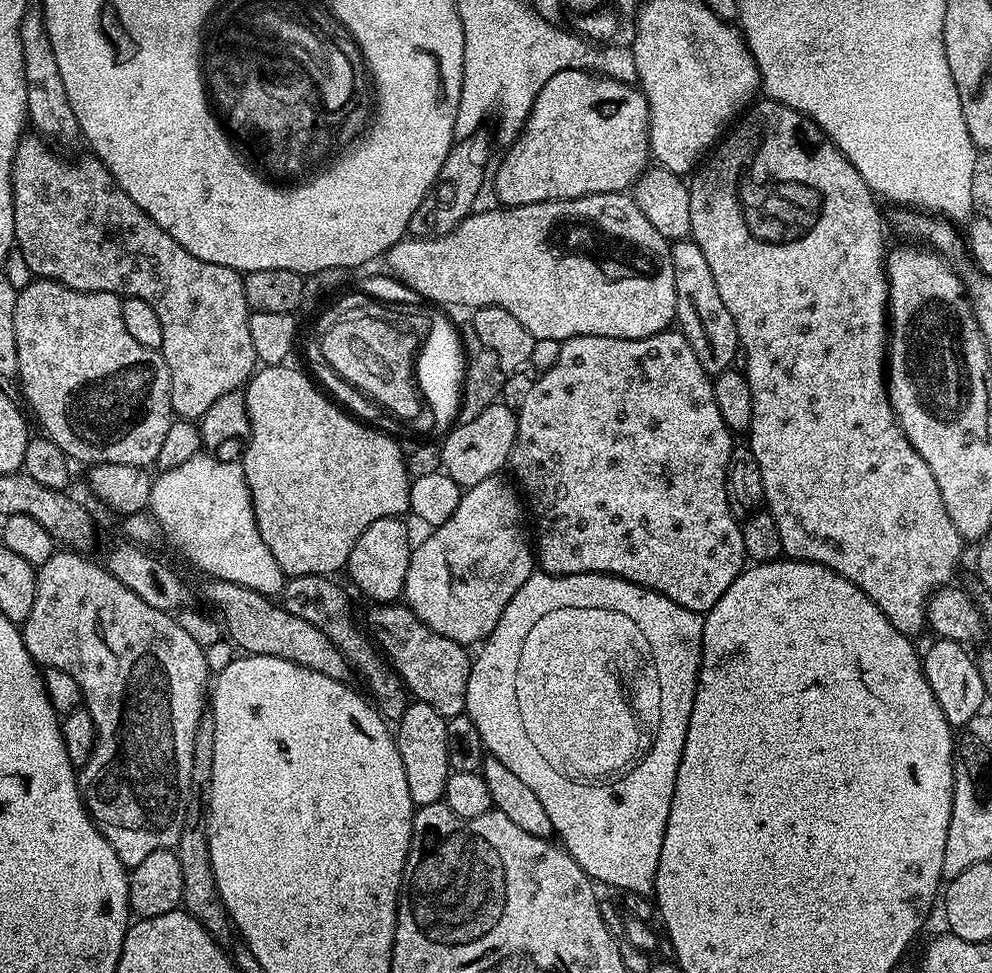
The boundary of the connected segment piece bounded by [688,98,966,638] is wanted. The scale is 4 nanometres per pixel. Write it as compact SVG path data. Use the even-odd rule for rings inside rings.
M767 98L757 99L739 117L738 123L719 141L715 151L695 169L692 178L688 189L692 227L690 238L698 250L702 250L702 255L710 265L714 282L718 285L718 295L722 297L726 310L730 310L734 326L738 326L743 359L744 356L748 359L746 375L752 395L752 426L747 433L746 444L762 470L764 504L767 511L772 513L774 522L778 522L784 556L821 564L842 574L842 578L854 582L854 586L858 586L858 590L862 590L862 594L866 594L870 602L874 602L874 606L886 614L886 618L890 618L892 625L903 636L915 638L925 631L928 599L939 588L953 583L952 575L960 564L966 541L958 534L958 530L954 530L954 522L950 522L950 514L946 514L946 502L942 502L942 490L938 490L938 482L934 482L930 466L922 462L922 454L910 446L906 434L900 429L888 397L886 349L890 343L890 321L881 205L870 186L866 186L862 174L854 170L842 150L838 150L838 146L809 116Z

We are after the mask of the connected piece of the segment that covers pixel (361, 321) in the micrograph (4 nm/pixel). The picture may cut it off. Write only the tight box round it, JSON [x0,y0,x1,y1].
[319,317,422,420]

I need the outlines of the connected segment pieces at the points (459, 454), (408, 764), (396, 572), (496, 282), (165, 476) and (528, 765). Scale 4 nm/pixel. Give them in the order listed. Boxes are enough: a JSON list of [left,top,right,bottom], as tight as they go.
[[439,402,516,489],[394,702,450,806],[346,516,413,605],[386,192,676,342],[148,454,286,598],[464,570,704,897]]

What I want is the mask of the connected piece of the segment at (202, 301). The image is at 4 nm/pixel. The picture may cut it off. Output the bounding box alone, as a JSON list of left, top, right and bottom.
[12,135,258,421]

